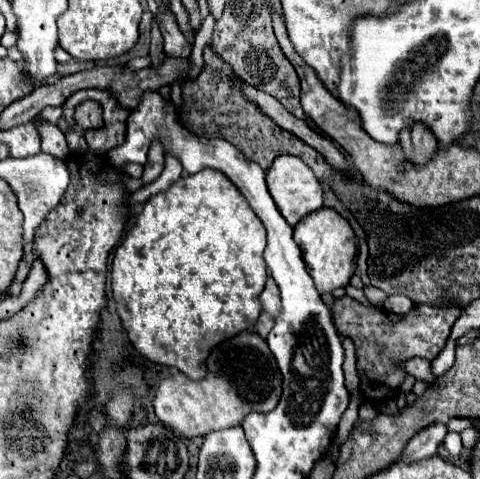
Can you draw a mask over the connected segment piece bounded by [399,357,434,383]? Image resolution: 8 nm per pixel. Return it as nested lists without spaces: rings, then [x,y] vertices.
[[[416,357],[416,359],[410,359],[410,361],[400,363],[399,365],[406,373],[414,375],[416,379],[424,379],[424,381],[430,381],[430,383],[434,381],[434,377],[430,373],[430,361],[428,359]]]

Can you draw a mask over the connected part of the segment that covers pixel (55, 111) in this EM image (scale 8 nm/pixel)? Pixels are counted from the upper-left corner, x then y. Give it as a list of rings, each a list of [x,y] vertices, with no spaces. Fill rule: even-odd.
[[[48,107],[48,109],[42,109],[40,115],[36,115],[36,119],[40,121],[46,121],[46,123],[58,123],[58,119],[62,117],[62,107]]]

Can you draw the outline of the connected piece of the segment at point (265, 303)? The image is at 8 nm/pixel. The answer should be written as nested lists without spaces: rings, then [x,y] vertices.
[[[272,277],[266,281],[266,287],[260,295],[260,303],[264,307],[264,311],[276,319],[280,315],[280,309],[282,309],[282,303],[280,303],[280,291],[278,291],[278,285],[272,281]]]

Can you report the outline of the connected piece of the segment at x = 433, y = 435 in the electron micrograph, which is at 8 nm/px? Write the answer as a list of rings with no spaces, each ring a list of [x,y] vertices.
[[[432,423],[424,427],[422,433],[416,433],[416,437],[412,437],[412,441],[406,445],[402,453],[404,461],[420,461],[436,455],[446,433],[448,433],[448,427],[444,423]]]

